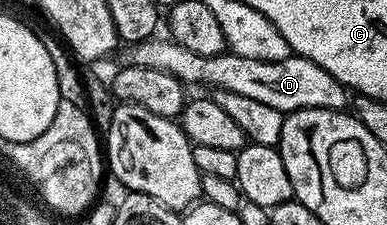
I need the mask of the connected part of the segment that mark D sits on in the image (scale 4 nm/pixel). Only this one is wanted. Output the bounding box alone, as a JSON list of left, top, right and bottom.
[130,36,348,112]

